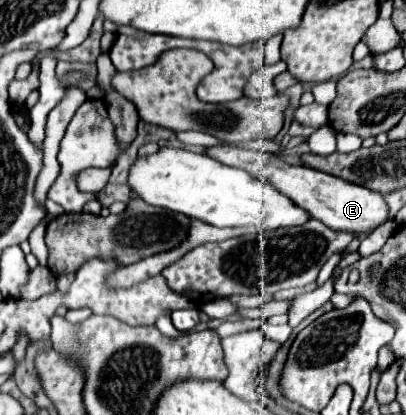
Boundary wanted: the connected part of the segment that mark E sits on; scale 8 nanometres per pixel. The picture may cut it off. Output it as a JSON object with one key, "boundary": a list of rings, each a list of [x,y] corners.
{"boundary":[[[214,145],[214,147],[208,147],[206,155],[224,165],[244,169],[258,179],[268,179],[268,183],[272,183],[272,187],[276,187],[282,195],[288,195],[288,199],[292,199],[292,203],[296,203],[310,217],[322,221],[324,225],[328,225],[334,231],[362,233],[362,231],[374,229],[386,221],[388,207],[380,193],[360,187],[356,183],[348,183],[340,177],[332,177],[328,173],[322,173],[322,171],[316,171],[316,169],[310,169],[304,165],[288,165],[274,153],[242,149],[236,145]]]}

